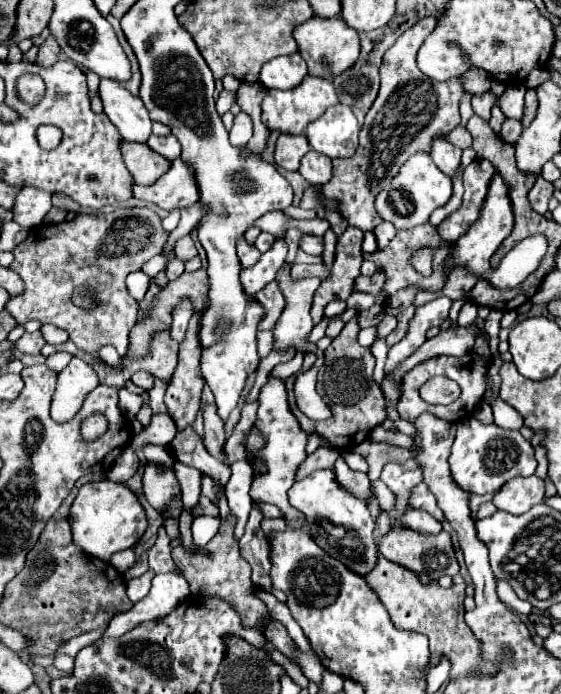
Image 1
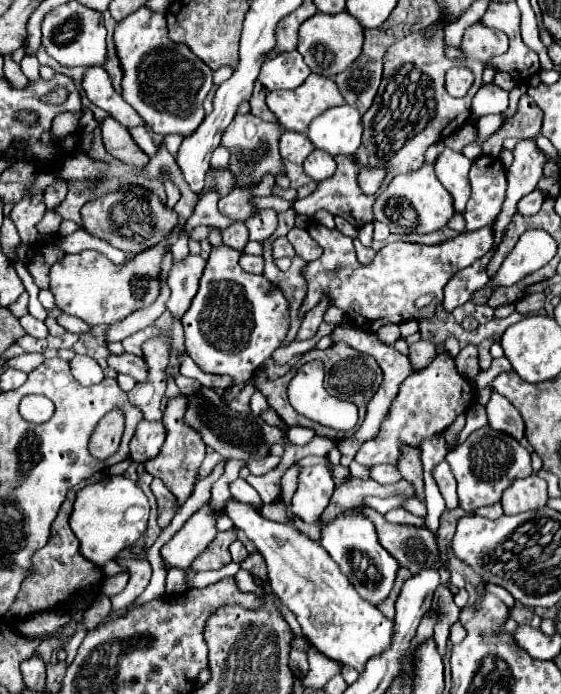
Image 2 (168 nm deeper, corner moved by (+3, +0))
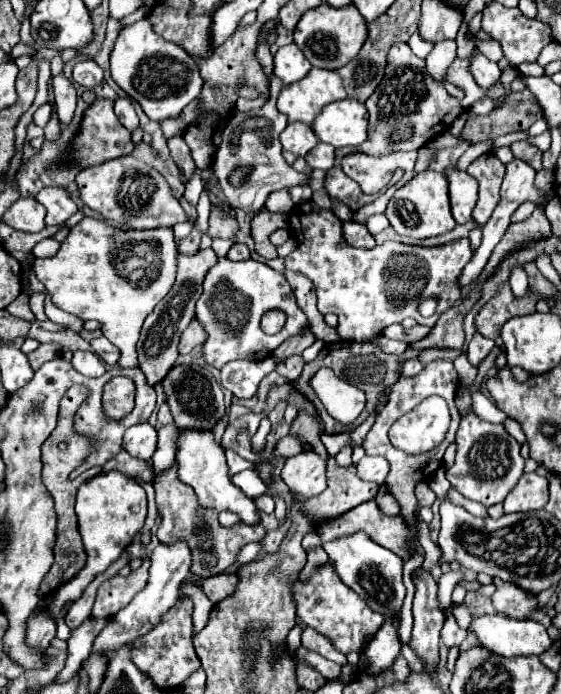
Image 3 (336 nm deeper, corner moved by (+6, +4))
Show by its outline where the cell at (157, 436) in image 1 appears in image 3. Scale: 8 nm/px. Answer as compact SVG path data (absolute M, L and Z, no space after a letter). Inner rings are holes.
M149 422L131 426L123 438L123 450L135 458L151 460L157 450L157 430Z

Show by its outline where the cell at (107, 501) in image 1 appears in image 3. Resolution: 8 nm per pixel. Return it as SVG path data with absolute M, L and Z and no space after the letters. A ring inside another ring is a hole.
M105 472L79 486L75 512L79 516L79 532L83 536L87 564L81 572L75 574L73 580L69 580L65 586L59 586L53 592L51 602L43 600L37 606L35 612L49 608L55 614L55 618L59 616L61 608L67 602L77 600L83 594L83 590L87 588L87 584L93 580L93 576L97 576L99 572L105 572L109 568L109 564L115 562L121 556L121 552L133 542L133 538L141 532L141 528L145 524L145 516L147 516L147 496L145 496L145 490L141 488L141 484L137 484L133 478L129 478L121 472Z

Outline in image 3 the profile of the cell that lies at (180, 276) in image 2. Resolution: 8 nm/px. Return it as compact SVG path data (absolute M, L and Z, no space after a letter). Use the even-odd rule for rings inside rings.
M193 228L191 234L185 240L181 240L179 250L185 254L195 254L199 250L199 242L201 242L201 232L197 228Z

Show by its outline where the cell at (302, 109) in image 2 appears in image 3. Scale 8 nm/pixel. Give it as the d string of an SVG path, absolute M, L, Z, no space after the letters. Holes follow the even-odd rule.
M311 68L303 80L283 86L277 98L277 110L285 114L289 122L311 124L327 104L343 98L347 98L347 92L335 70Z

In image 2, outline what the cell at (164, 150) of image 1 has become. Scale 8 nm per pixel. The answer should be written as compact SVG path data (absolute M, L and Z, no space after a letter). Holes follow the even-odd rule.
M138 126L138 128L132 128L130 130L130 134L132 134L132 138L134 138L134 142L152 158L152 156L156 156L158 154L158 150L160 150L160 144L156 144L154 140L152 140L152 136L148 134L148 130L146 128L142 128L142 126Z

